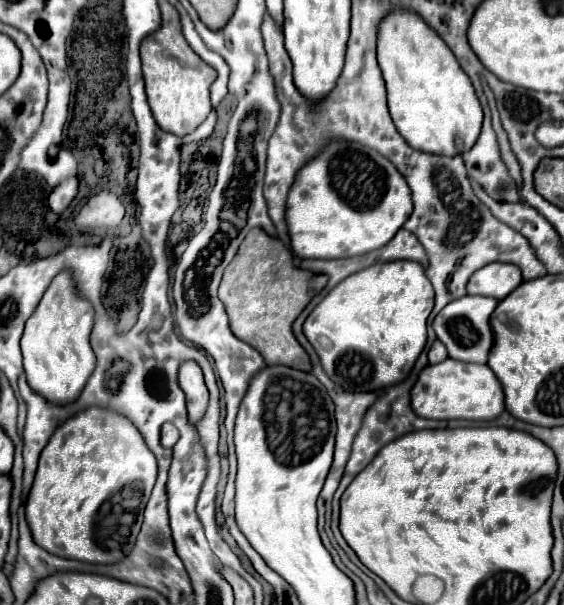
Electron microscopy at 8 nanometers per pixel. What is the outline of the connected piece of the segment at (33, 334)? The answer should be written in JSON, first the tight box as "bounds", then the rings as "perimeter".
{"bounds":[21,270,95,404],"perimeter":[[[61,270],[47,288],[49,290],[43,294],[39,306],[25,322],[25,332],[21,338],[23,366],[33,390],[43,394],[53,404],[67,404],[79,396],[87,378],[95,370],[95,354],[89,346],[95,310],[89,300],[79,296],[69,270]]]}

